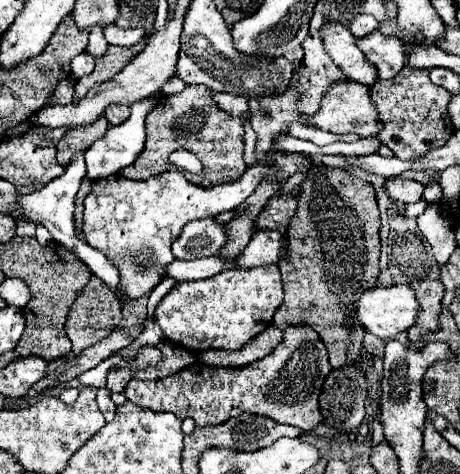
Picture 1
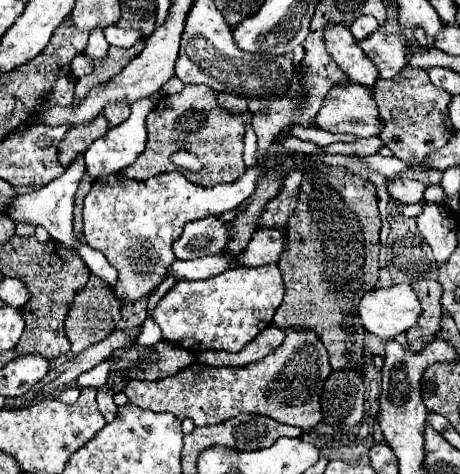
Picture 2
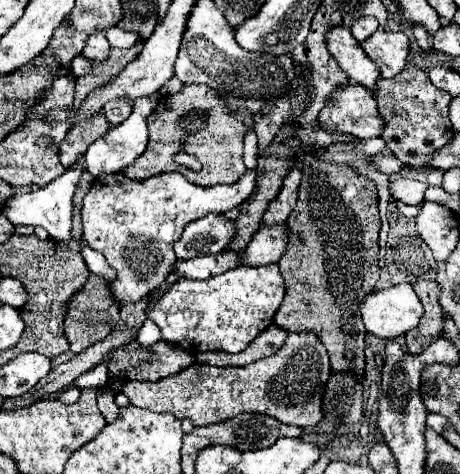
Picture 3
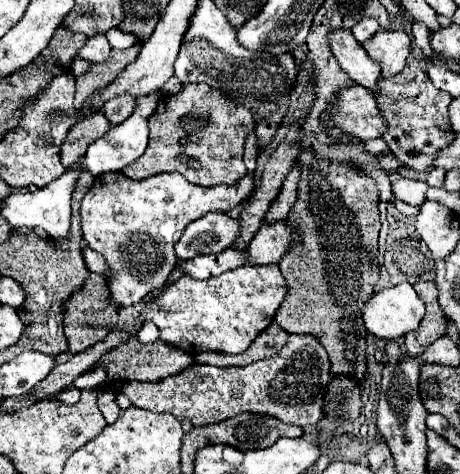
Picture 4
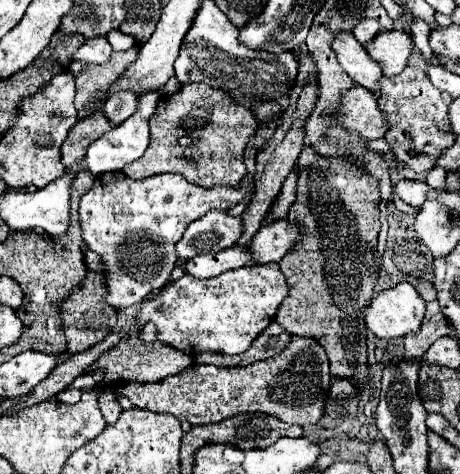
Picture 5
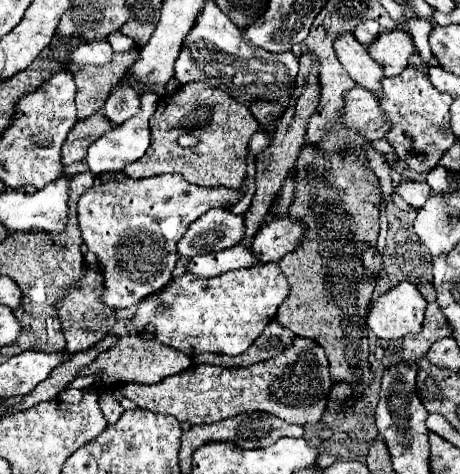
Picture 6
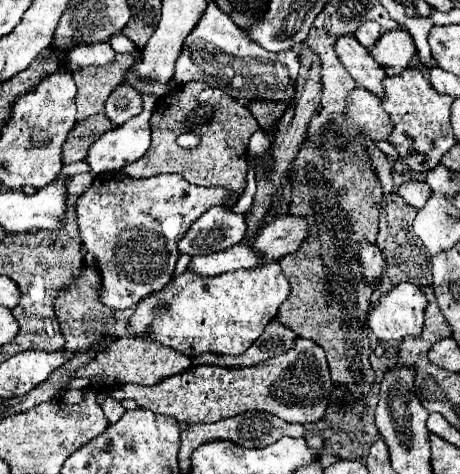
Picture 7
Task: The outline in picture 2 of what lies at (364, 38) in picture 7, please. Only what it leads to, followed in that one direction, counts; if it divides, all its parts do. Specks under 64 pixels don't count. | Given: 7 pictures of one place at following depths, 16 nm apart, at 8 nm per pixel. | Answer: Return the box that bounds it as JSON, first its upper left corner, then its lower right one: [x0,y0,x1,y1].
[350,16,378,40]

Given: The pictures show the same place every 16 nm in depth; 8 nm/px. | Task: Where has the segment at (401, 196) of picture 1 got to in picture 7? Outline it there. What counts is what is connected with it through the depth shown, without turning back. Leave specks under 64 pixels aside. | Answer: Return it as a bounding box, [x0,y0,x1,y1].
[398,180,432,210]

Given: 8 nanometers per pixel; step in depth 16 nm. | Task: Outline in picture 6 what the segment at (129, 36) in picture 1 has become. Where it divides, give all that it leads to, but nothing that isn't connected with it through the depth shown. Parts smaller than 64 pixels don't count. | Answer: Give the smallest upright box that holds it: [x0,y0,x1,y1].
[108,32,134,52]

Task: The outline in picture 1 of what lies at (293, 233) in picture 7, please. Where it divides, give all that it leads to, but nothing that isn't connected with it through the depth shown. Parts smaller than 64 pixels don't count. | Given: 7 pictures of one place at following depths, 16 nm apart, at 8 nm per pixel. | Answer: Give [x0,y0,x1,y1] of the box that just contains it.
[236,232,282,268]

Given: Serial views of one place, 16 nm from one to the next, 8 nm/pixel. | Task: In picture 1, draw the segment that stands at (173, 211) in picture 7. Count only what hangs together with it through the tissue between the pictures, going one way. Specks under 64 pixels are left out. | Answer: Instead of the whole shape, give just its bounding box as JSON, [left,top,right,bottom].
[84,152,268,300]

